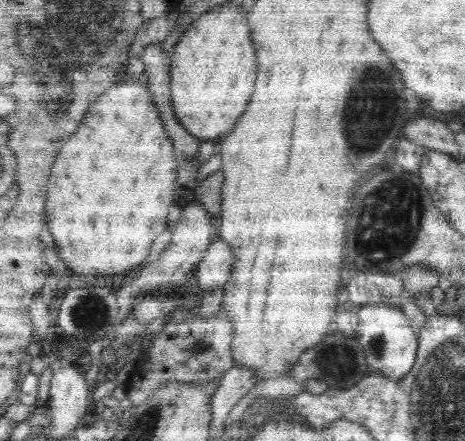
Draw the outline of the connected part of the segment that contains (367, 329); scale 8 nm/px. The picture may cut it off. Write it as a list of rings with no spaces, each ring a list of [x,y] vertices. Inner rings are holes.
[[[368,304],[357,312],[355,338],[366,356],[370,373],[379,373],[388,380],[400,381],[410,373],[417,357],[418,335],[398,305]]]

